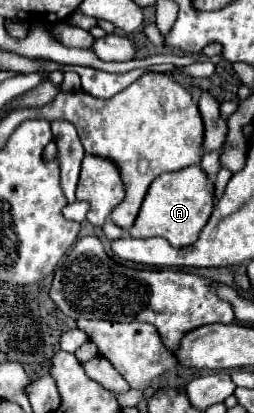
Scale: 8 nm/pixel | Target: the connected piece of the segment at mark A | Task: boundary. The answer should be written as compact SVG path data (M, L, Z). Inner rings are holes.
M199 165L185 167L175 173L163 173L151 183L135 225L129 229L131 237L163 237L173 247L187 247L197 241L201 229L213 211L213 183Z

